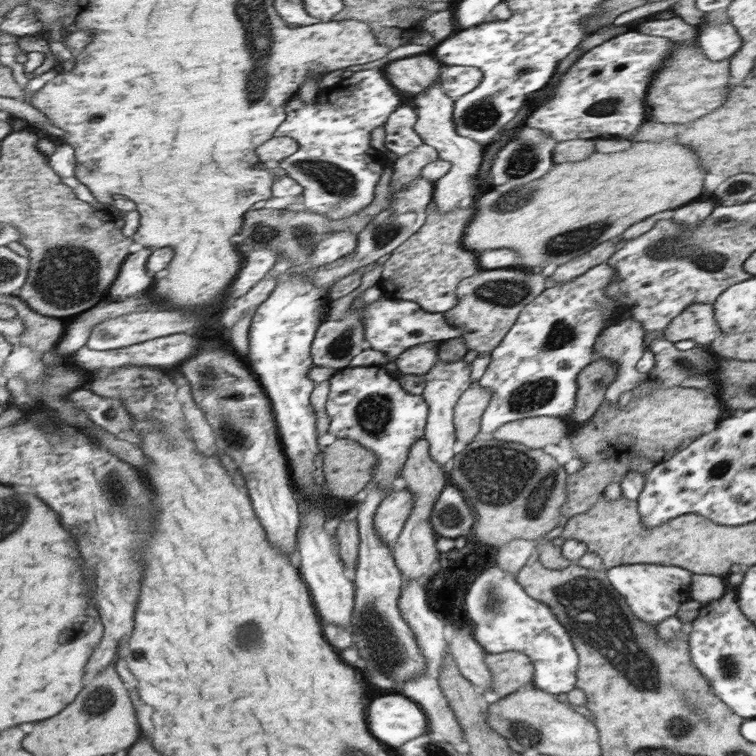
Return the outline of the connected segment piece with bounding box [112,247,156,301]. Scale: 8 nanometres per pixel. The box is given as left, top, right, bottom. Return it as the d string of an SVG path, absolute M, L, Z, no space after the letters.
M150 247L135 249L122 267L118 281L113 285L112 298L116 298L116 301L126 300L128 296L142 294L152 286L155 276L150 276L151 271L147 268L147 263L155 250Z

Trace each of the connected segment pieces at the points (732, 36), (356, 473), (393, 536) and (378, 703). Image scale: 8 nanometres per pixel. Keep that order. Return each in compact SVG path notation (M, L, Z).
M704 21L698 26L696 43L712 61L730 60L742 48L742 38L736 28L721 28L716 23Z
M336 439L336 441L323 449L324 478L326 491L331 496L342 499L353 499L370 481L372 482L378 456L361 443L352 439Z
M401 487L394 493L388 493L378 510L374 513L374 528L386 546L393 546L401 536L405 522L409 520L414 508L414 494L408 488Z
M401 693L374 698L370 702L370 730L374 738L400 747L404 741L427 734L427 716L416 702Z

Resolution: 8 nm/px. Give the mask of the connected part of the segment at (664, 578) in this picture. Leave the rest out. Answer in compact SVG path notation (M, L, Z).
M621 564L607 569L610 584L628 602L634 616L652 626L674 616L680 605L691 598L692 575L686 568L666 564Z

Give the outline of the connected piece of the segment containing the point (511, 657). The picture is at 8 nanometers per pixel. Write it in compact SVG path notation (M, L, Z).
M519 651L486 654L485 664L492 672L492 692L505 697L532 682L533 660Z

